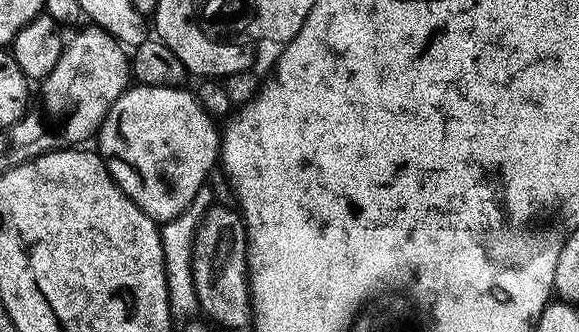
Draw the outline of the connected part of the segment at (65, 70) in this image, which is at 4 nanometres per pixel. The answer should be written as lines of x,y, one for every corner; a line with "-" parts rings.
97,25
86,26
71,41
69,39
65,43
60,60
52,73
40,84
42,104
51,115
51,122
56,125
54,138
63,147
80,146
88,139
91,141
97,135
98,129
102,127
103,118
116,98
126,91
132,80
132,62
123,44

